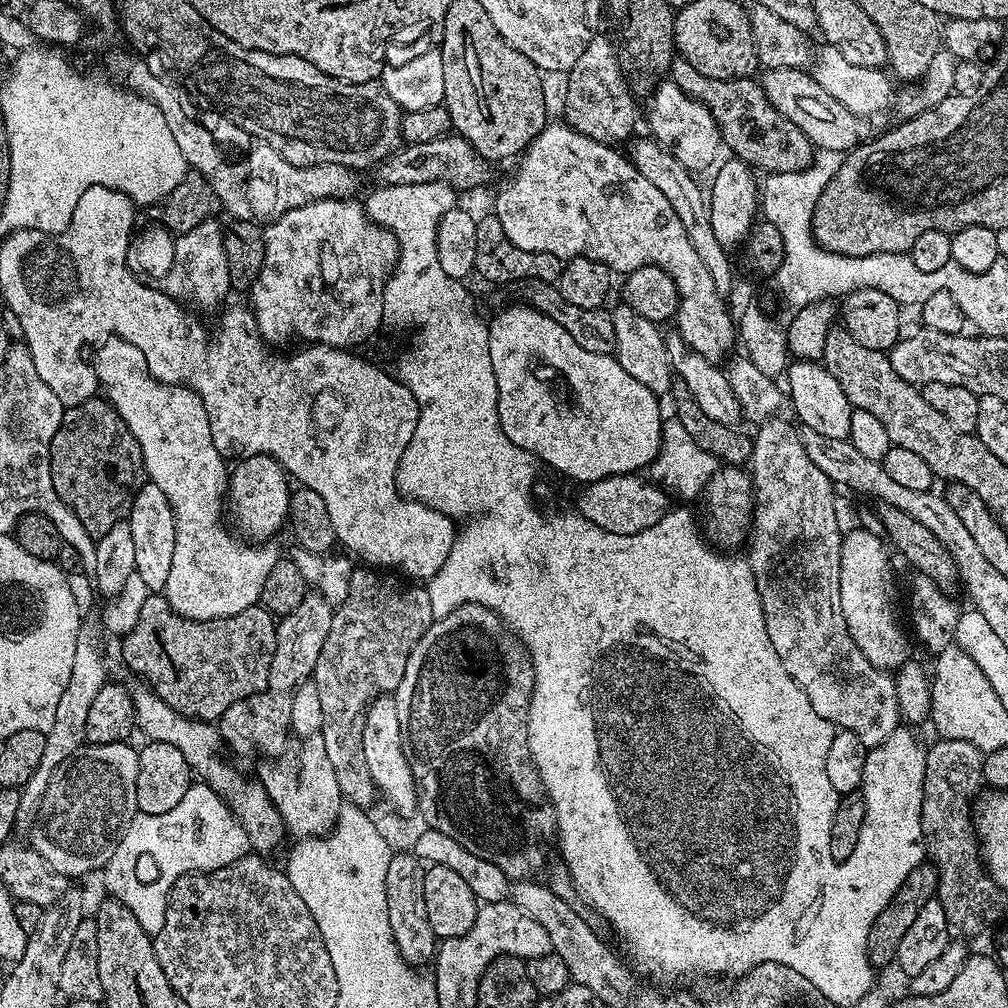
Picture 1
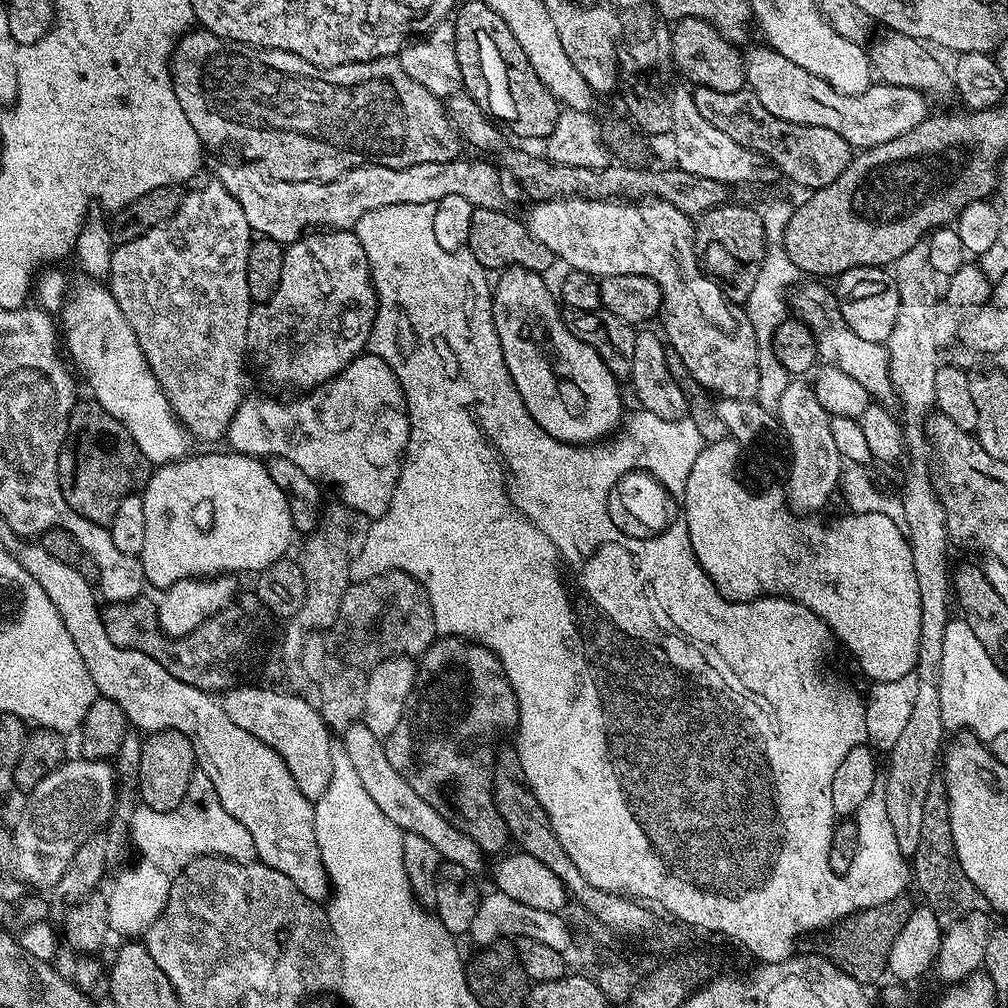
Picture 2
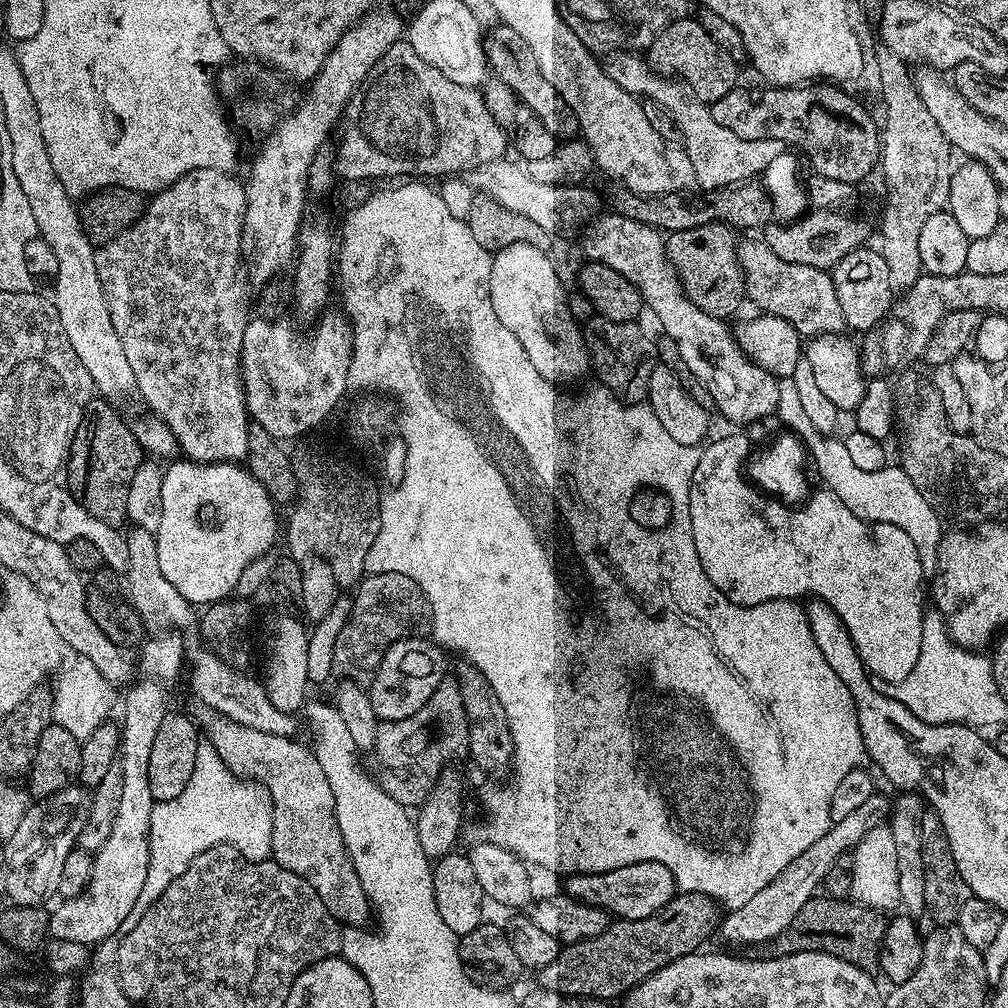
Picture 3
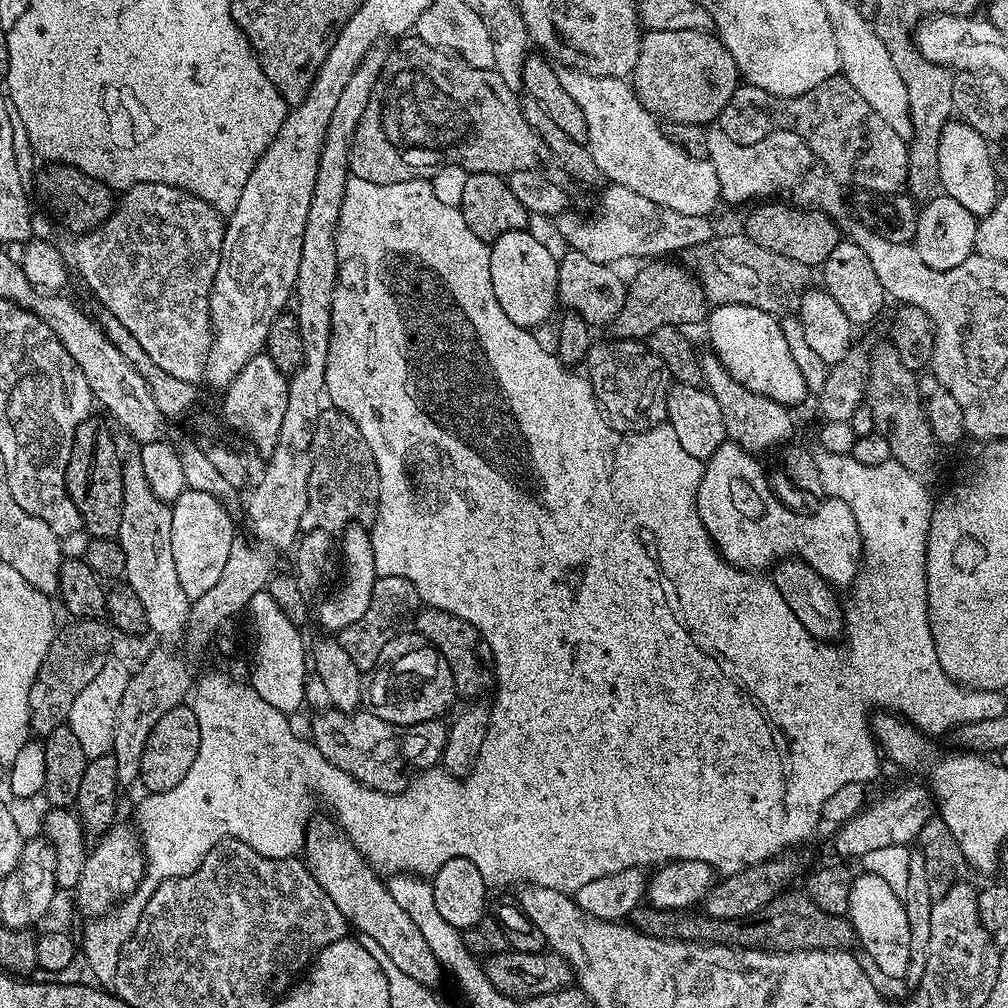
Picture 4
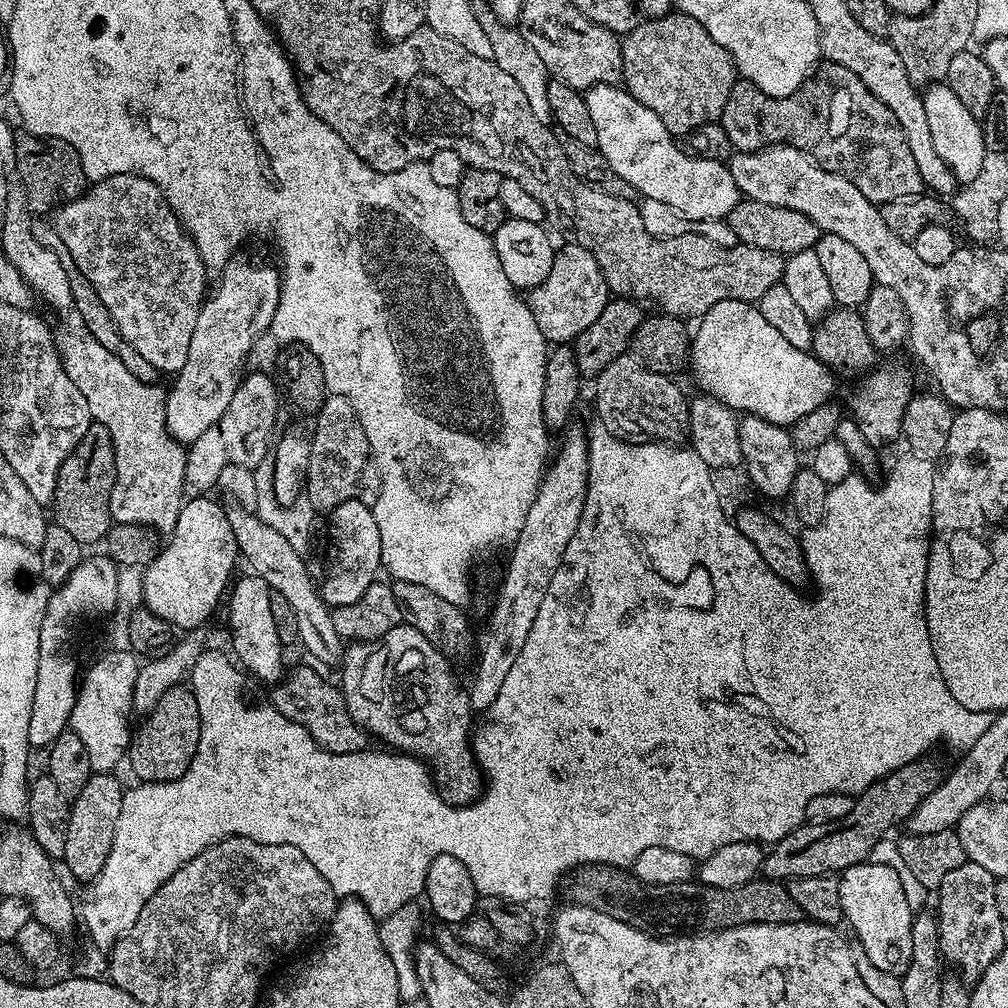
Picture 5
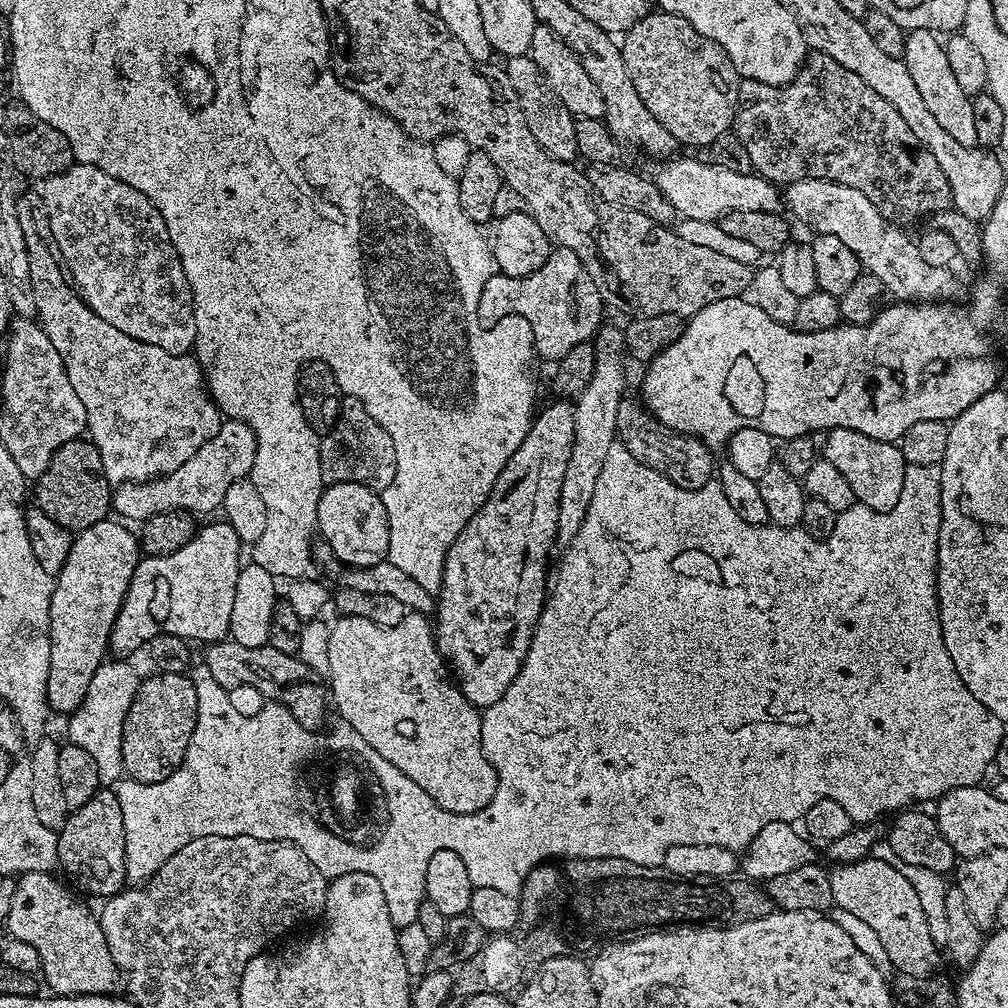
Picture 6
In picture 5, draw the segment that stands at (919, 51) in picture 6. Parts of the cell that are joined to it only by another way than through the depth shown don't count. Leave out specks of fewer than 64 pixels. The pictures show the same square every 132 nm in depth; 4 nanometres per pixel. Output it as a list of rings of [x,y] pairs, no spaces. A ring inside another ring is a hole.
[[[948,83],[930,84],[923,89],[924,109],[926,110],[926,126],[930,126],[930,139],[934,141],[934,150],[938,150],[938,158],[948,165],[954,178],[961,185],[967,186],[979,176],[982,170],[984,146],[984,125],[962,106],[961,99],[951,90]]]

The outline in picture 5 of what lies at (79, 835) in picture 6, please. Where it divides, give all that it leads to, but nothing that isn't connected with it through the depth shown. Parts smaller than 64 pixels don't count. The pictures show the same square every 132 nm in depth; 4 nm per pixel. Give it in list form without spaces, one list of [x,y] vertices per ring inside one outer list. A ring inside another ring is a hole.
[[[111,772],[95,773],[86,782],[86,786],[82,786],[82,794],[78,794],[78,798],[71,801],[72,813],[68,819],[66,850],[62,863],[76,880],[95,880],[102,866],[106,866],[106,858],[110,858],[110,846],[114,846],[114,829],[118,826],[118,813],[122,811],[122,798],[125,793],[116,778]]]

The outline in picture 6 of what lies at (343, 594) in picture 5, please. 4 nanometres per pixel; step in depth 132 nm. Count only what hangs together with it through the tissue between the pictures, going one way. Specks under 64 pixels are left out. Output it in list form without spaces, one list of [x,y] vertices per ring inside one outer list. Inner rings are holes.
[[[358,482],[330,484],[323,489],[317,508],[318,532],[323,543],[332,547],[340,563],[350,568],[365,568],[382,562],[388,555],[390,526],[381,493]]]

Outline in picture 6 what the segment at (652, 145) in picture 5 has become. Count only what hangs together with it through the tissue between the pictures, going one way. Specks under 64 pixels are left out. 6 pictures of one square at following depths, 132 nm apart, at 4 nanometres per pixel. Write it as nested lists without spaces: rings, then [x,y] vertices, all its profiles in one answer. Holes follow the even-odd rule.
[[[668,158],[654,173],[654,181],[670,205],[683,218],[719,221],[730,210],[762,210],[763,212],[780,212],[782,192],[771,180],[763,180],[755,174],[734,174],[722,166],[705,164],[699,158],[693,160],[676,160]]]

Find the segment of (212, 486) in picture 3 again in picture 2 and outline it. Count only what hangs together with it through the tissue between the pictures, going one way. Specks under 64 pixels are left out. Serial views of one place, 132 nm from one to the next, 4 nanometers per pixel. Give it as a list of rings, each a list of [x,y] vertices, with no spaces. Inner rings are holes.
[[[208,450],[205,456],[189,454],[183,460],[173,460],[170,464],[159,465],[149,475],[148,482],[142,489],[144,509],[146,510],[146,538],[142,541],[142,550],[139,558],[142,562],[145,581],[151,587],[153,584],[157,590],[163,590],[174,586],[178,582],[193,578],[211,578],[221,574],[241,574],[240,572],[258,574],[266,566],[283,560],[289,555],[288,547],[292,544],[292,536],[294,537],[290,506],[286,502],[286,494],[282,494],[282,490],[278,490],[278,486],[274,483],[274,478],[270,478],[267,463],[263,459],[254,456],[244,456],[241,452],[233,452],[231,450],[223,450],[224,452],[212,451],[216,450]]]

